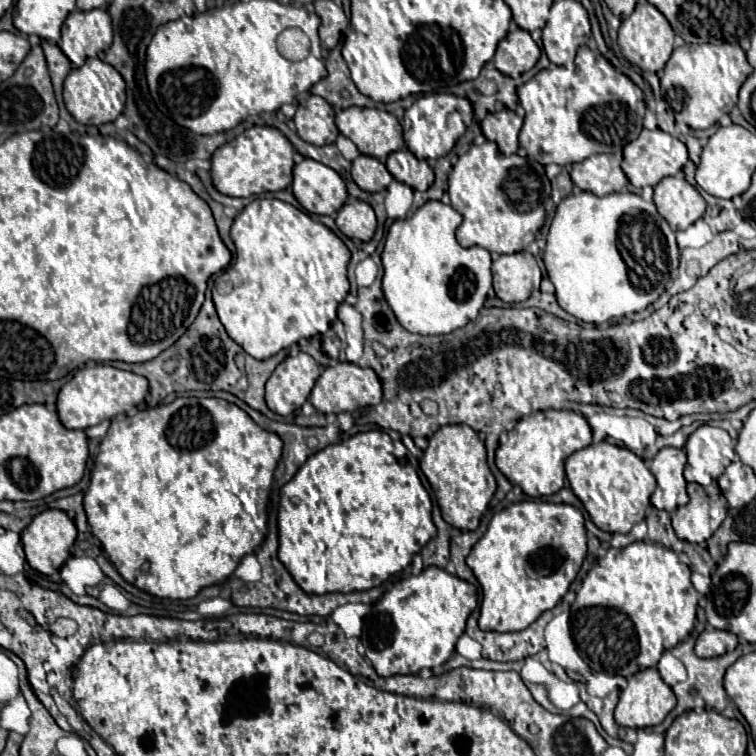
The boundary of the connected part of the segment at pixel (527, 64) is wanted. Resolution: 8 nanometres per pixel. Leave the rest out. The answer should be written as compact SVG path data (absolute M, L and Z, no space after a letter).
M514 28L498 44L494 55L494 65L502 74L517 78L526 70L530 70L538 62L540 55L541 49L532 40L530 32Z

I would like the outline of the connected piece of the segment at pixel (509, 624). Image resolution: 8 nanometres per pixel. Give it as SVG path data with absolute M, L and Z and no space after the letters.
M524 500L494 514L486 534L472 546L466 564L472 568L482 588L482 606L478 626L482 630L516 632L528 628L542 612L552 610L568 592L586 556L584 516L570 504Z

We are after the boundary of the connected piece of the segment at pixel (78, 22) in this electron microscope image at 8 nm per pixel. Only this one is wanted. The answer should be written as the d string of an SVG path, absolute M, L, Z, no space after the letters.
M96 8L96 10L88 10L88 12L72 10L62 24L60 50L68 56L68 60L74 66L82 66L88 58L96 58L100 52L108 50L110 44L112 44L112 20L104 8Z

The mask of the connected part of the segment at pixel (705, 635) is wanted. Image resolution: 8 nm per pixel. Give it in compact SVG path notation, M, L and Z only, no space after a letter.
M706 628L694 646L696 656L700 658L714 658L714 656L722 656L726 652L732 652L738 644L738 638L734 634L730 634L728 630L714 630L714 628Z

